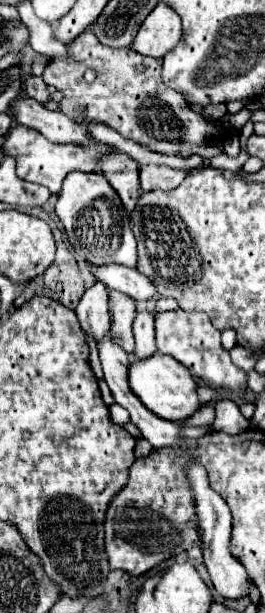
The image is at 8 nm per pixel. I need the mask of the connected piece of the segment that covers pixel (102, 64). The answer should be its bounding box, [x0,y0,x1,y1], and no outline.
[43,31,225,155]

